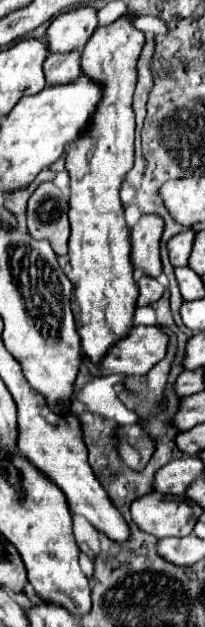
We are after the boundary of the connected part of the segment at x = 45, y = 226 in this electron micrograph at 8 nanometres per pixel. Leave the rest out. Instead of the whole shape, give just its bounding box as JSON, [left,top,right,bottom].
[27,182,69,256]

